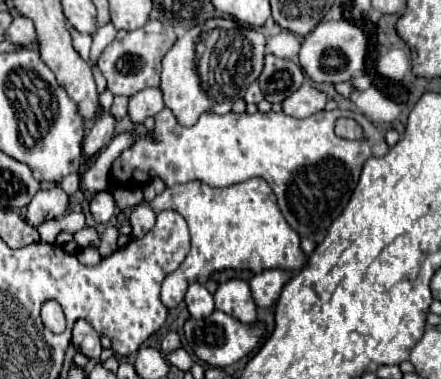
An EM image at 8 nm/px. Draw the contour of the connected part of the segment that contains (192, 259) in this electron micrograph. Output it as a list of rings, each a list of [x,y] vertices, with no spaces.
[[[248,179],[238,185],[224,189],[208,187],[200,181],[166,187],[164,193],[150,201],[154,213],[162,209],[172,209],[180,213],[190,227],[192,247],[184,263],[162,281],[162,303],[166,307],[176,307],[190,283],[206,283],[212,271],[222,269],[248,269],[252,273],[262,273],[266,269],[298,271],[306,265],[306,255],[300,249],[298,233],[286,223],[278,209],[276,195],[270,185],[260,179]]]

